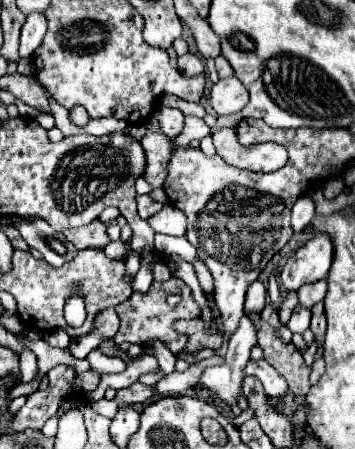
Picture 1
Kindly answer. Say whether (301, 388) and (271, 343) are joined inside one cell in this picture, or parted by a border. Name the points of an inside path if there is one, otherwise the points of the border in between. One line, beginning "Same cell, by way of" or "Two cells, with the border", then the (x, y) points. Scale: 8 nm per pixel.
Same cell, by way of (295, 362)

